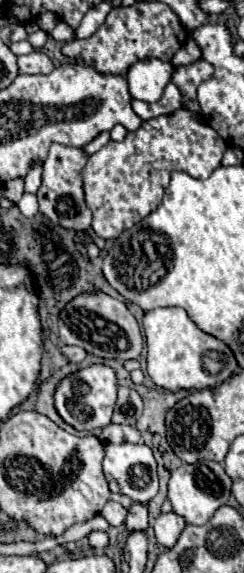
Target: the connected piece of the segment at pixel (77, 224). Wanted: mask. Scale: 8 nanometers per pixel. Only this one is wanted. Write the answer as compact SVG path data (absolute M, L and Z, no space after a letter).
M54 143L42 165L42 185L36 193L38 205L40 205L38 207L40 215L44 215L52 223L56 223L64 229L72 229L72 231L86 231L86 229L90 229L90 223L92 223L92 213L84 201L84 191L82 191L80 171L84 165L86 165L86 155L82 149Z

